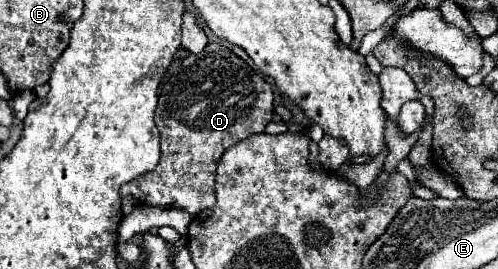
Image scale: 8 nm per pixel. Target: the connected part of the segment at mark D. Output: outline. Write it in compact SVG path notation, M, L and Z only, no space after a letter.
M208 44L200 54L190 54L190 56L186 56L186 58L182 60L182 64L180 64L180 70L178 70L174 76L170 76L170 78L162 84L162 88L160 88L160 98L158 98L158 108L156 108L156 126L158 126L158 130L160 130L162 158L160 158L156 170L152 170L152 172L148 172L148 174L142 174L138 180L132 180L132 182L124 184L124 186L120 188L120 196L122 196L122 198L124 198L124 196L134 196L140 204L146 204L146 206L180 208L180 210L186 210L190 216L196 216L196 214L212 208L212 206L216 204L216 196L214 196L214 176L216 176L216 164L218 164L220 156L222 156L230 146L234 146L234 142L240 142L240 140L248 138L248 136L252 136L252 134L256 134L256 132L262 132L262 130L266 128L266 124L272 120L272 100L274 100L274 96L272 96L272 86L270 86L264 78L260 78L260 74L254 72L254 70L252 70L242 58L238 58L230 48L226 48L226 46L222 46L222 44Z

